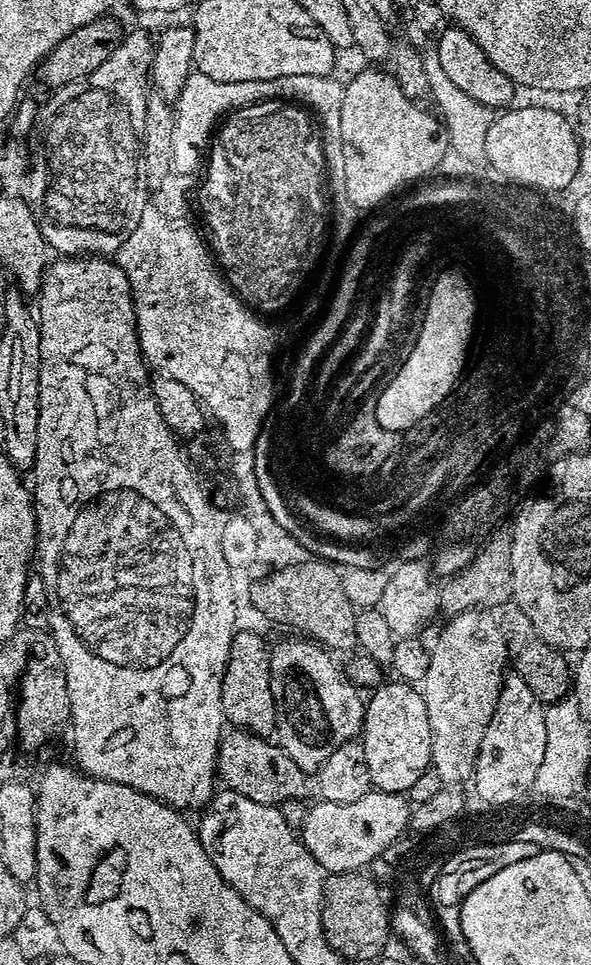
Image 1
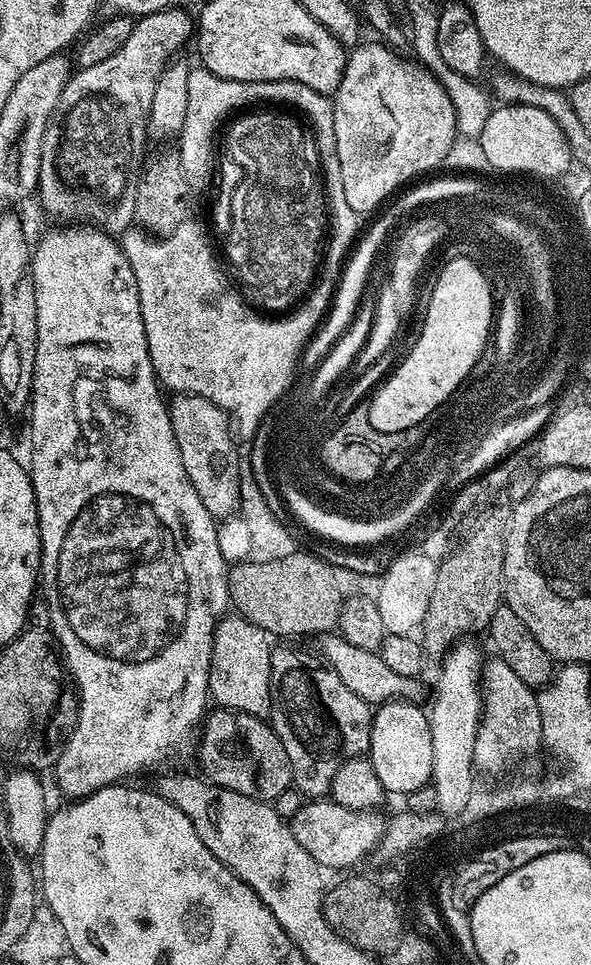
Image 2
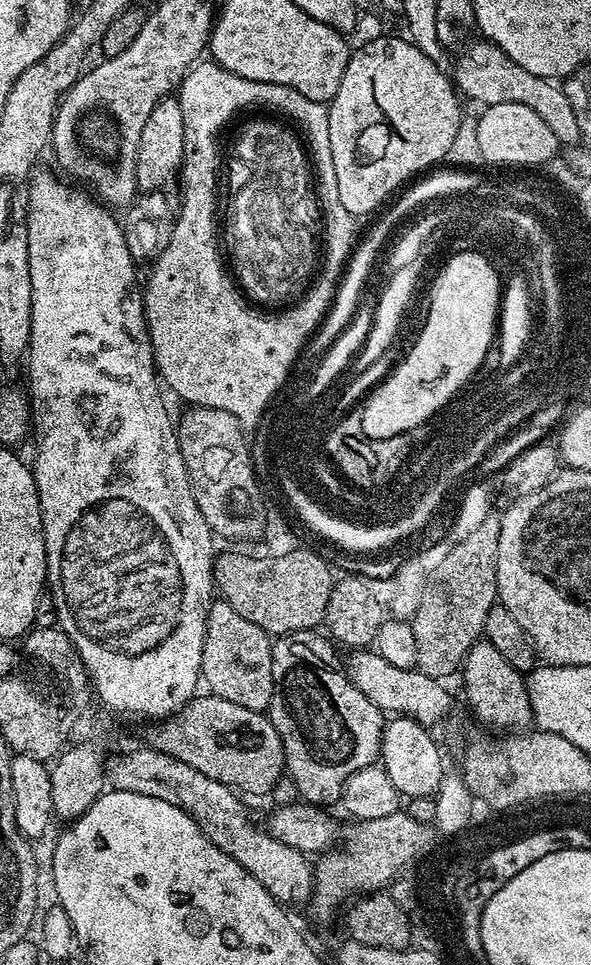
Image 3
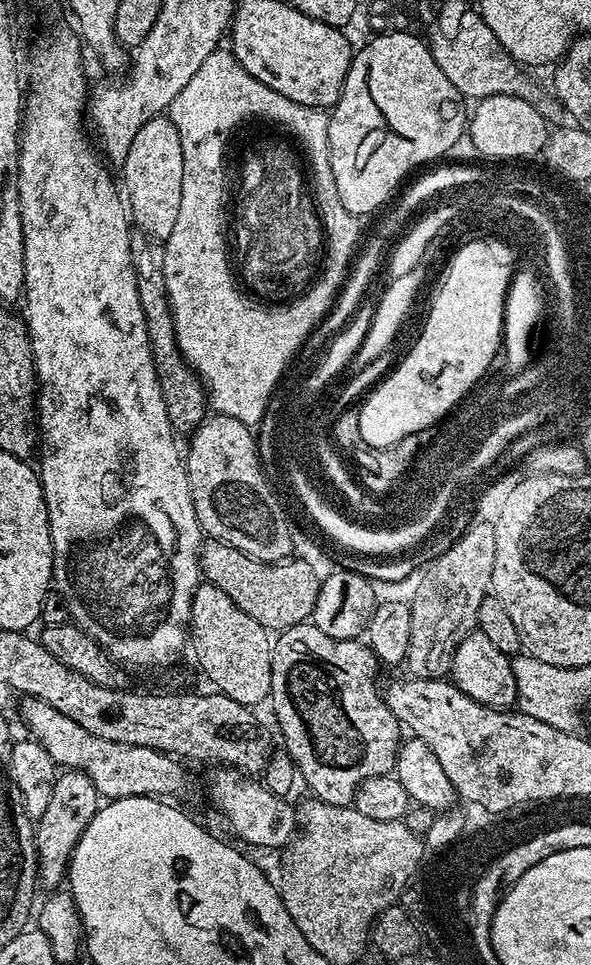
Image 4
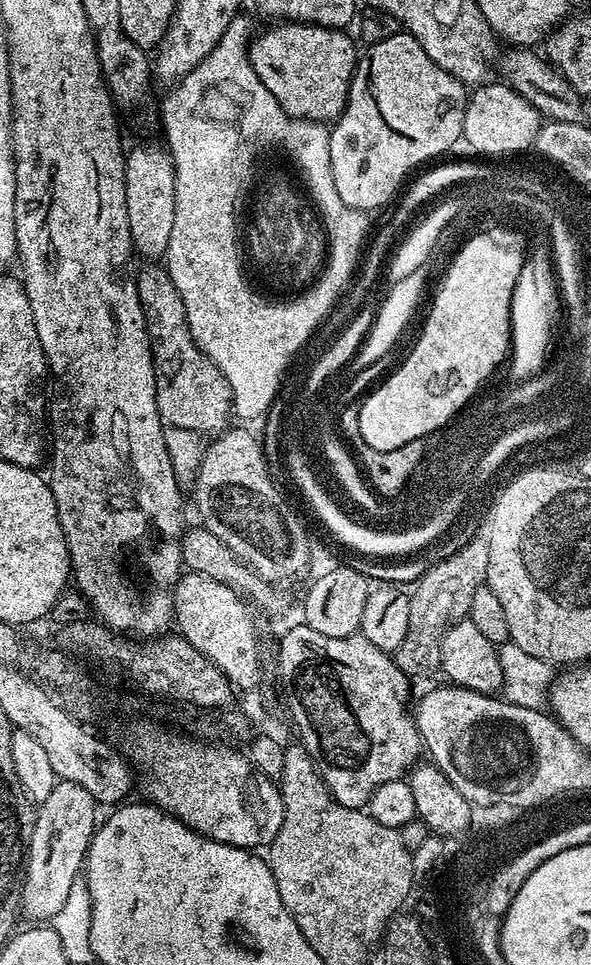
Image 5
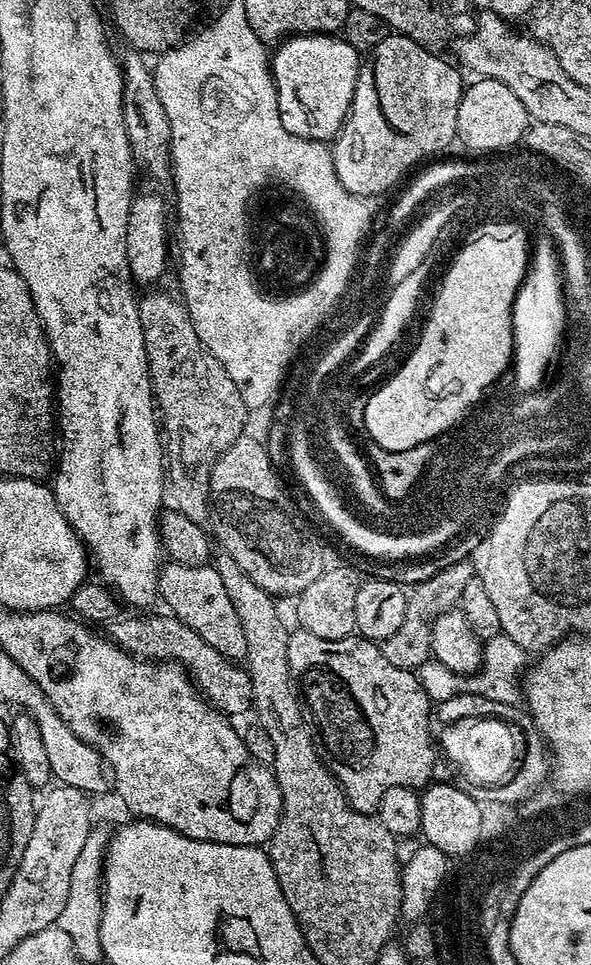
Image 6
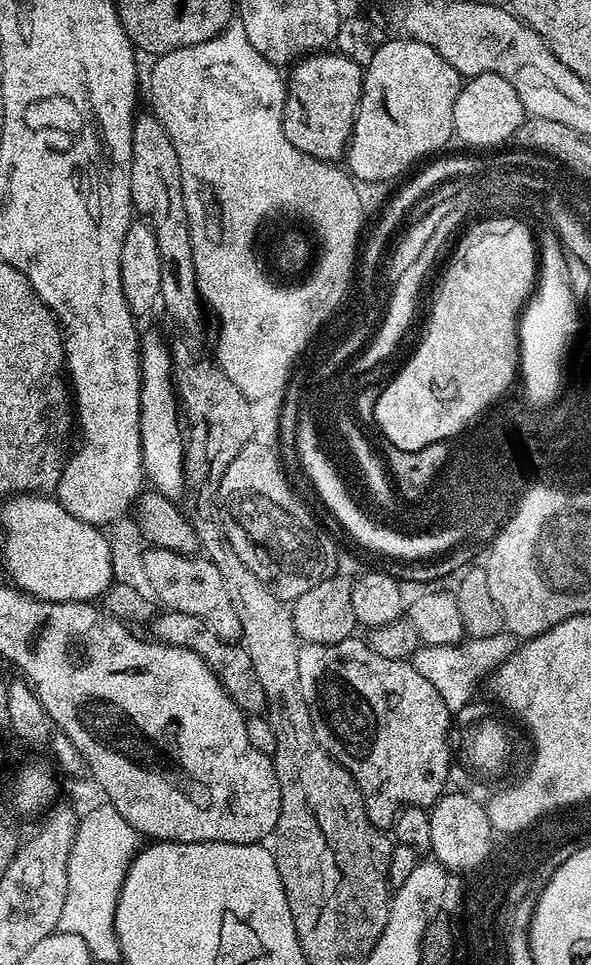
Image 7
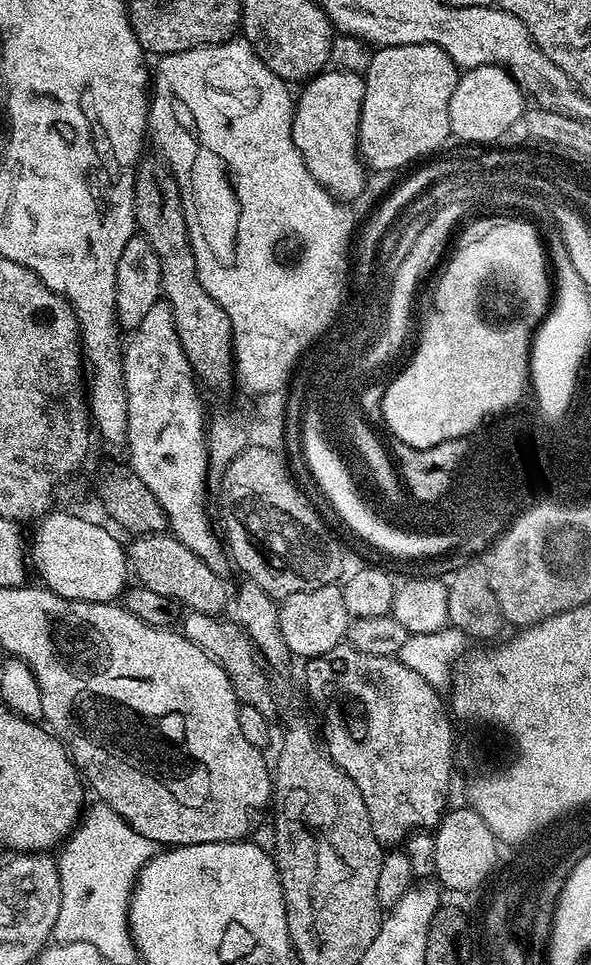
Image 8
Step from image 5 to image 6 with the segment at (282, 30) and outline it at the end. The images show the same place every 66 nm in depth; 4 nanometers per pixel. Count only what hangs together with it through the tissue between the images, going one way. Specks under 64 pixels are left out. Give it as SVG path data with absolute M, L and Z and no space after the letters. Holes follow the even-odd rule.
M340 34L289 36L275 51L270 56L270 71L282 126L303 140L335 141L352 105L362 53Z

